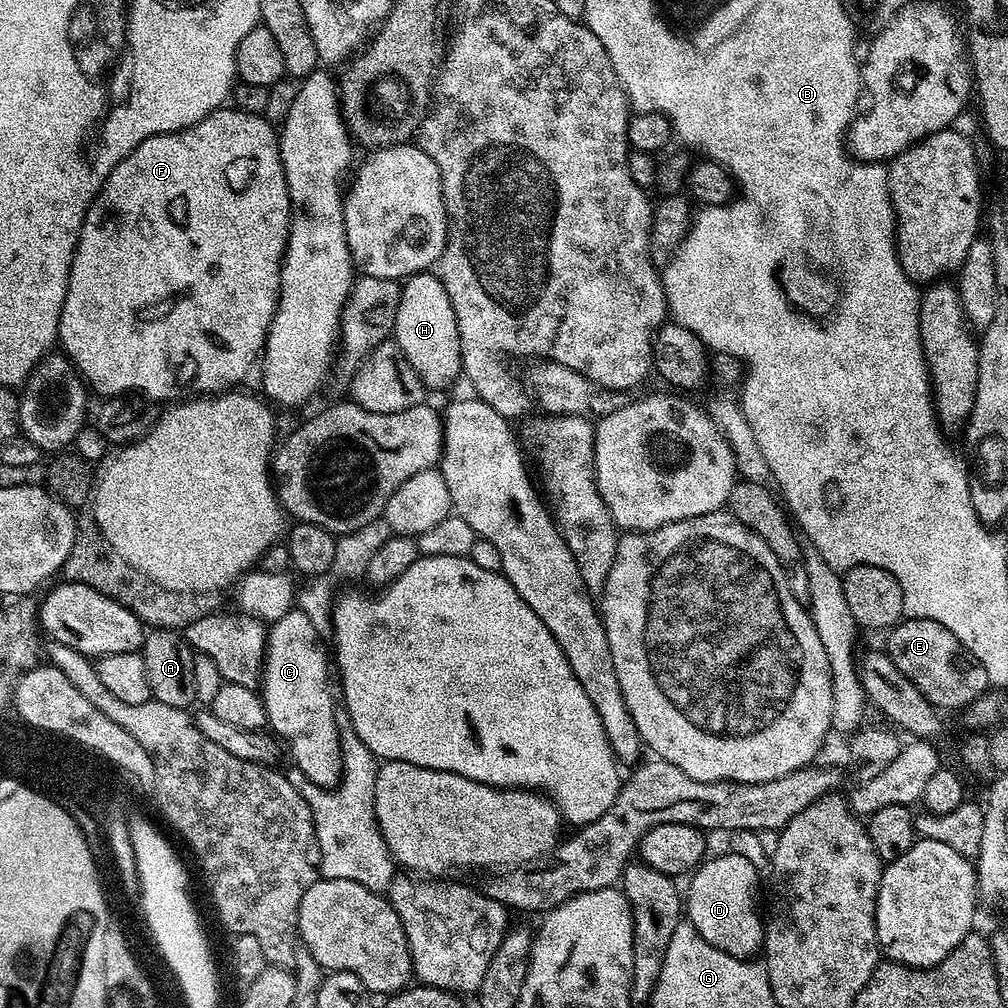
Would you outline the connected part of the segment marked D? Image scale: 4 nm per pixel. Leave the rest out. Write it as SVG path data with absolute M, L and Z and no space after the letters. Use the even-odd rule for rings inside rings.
M724 852L721 856L716 856L711 860L711 858L705 859L701 863L700 867L696 869L695 872L691 873L690 879L692 880L688 884L688 892L686 888L686 920L687 923L694 926L694 930L698 930L698 934L702 934L702 938L706 938L706 942L710 942L710 946L714 946L718 950L722 950L726 954L731 956L739 956L741 958L752 958L761 951L764 942L764 926L765 921L762 919L762 912L760 916L760 900L756 895L760 892L760 876L756 873L756 868L747 860L744 856L739 856L736 852Z

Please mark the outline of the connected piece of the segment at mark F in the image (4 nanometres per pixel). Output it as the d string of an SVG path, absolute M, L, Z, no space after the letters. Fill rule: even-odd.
M235 106L217 108L194 126L146 138L130 155L122 158L106 178L80 228L58 337L59 347L64 347L61 348L63 355L76 365L76 371L95 395L97 392L100 398L111 398L139 394L153 402L183 402L201 394L219 394L235 389L239 385L236 383L246 379L255 364L257 367L280 300L280 265L284 262L290 226L290 194L280 157L280 138L277 129L271 128L266 121L264 116L246 114Z

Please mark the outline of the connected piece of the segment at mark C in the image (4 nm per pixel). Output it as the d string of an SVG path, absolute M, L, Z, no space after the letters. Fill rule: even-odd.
M297 606L292 607L289 612L282 614L282 618L271 621L268 628L268 649L264 655L264 674L260 678L259 691L264 697L264 709L268 715L267 727L286 745L286 752L292 755L291 763L298 770L302 770L302 774L306 774L306 778L310 778L310 782L314 782L320 788L335 788L340 782L342 774L342 750L340 749L340 739L338 738L338 726L336 725L337 705L332 705L332 692L328 689L328 664L330 668L330 652L324 649L325 641L320 638L318 632L314 630L313 623L307 618Z

